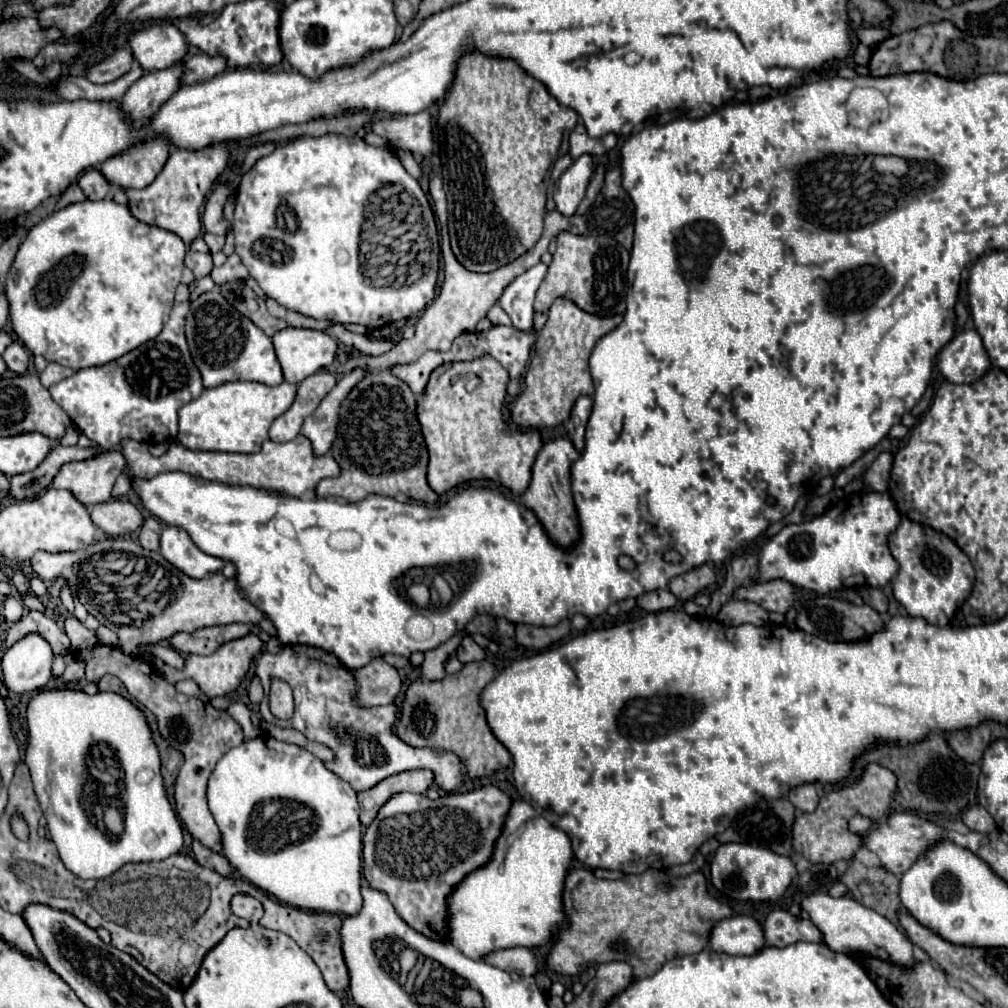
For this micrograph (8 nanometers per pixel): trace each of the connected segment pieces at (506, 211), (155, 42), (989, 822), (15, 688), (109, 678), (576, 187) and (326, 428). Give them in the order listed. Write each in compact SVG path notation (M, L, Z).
M478 51L474 53L466 53L464 57L460 57L458 67L456 67L456 79L440 107L440 115L438 115L438 139L440 139L440 157L442 157L442 181L444 181L444 191L448 197L448 229L450 229L450 239L452 239L452 251L456 255L456 259L468 269L468 271L476 271L476 273L488 273L494 269L500 269L508 263L512 263L514 259L522 257L524 253L528 253L540 239L542 235L542 223L544 223L544 215L546 215L546 185L548 185L548 173L554 165L554 161L558 159L560 153L560 145L562 145L562 137L566 129L572 129L576 125L578 115L568 109L562 107L548 91L546 87L532 79L530 75L526 75L514 61L510 59L492 59L486 57Z
M166 21L146 25L140 31L132 33L128 37L128 45L134 59L142 65L144 71L168 69L174 63L182 61L188 51L184 35L176 25L166 25Z
M976 805L976 807L970 807L962 813L962 821L972 829L972 831L978 831L978 833L992 833L996 831L996 823L994 819L990 817L990 813Z
M36 633L14 643L2 659L4 685L10 693L36 693L46 687L52 677L52 647Z
M104 675L98 681L98 691L114 691L114 693L122 693L122 683L114 677L114 675Z
M582 155L578 157L558 179L556 189L554 189L554 201L556 201L556 211L562 213L564 217L572 217L584 199L586 187L592 177L592 157Z
M354 369L352 373L340 377L336 387L320 401L318 409L310 417L306 417L302 425L302 435L310 439L316 457L328 453L332 445L332 437L336 437L336 425L338 425L336 413L340 409L340 401L344 399L344 393L348 393L348 389L352 389L352 385L360 381L360 377L364 377L362 369Z

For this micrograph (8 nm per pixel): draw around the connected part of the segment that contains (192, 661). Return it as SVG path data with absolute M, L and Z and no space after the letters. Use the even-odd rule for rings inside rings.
M252 633L252 635L246 635L246 637L242 637L242 639L234 639L234 641L230 641L230 643L224 643L224 645L218 647L212 655L188 655L182 669L174 669L174 667L166 665L166 667L162 669L162 675L164 675L170 683L176 683L176 681L180 681L180 679L192 679L192 681L198 683L200 691L202 691L206 697L210 697L210 699L222 697L222 695L230 693L230 691L234 691L234 689L242 683L244 675L246 675L248 669L250 669L252 657L254 657L260 649L262 649L262 641L258 639L258 635Z

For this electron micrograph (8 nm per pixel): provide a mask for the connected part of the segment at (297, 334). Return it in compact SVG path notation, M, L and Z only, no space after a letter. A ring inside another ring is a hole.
M286 327L272 335L284 381L300 383L336 357L336 341L324 331Z

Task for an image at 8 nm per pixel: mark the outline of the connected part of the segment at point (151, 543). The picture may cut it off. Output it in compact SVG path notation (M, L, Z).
M148 517L140 529L140 545L148 551L158 551L160 547L160 521L156 517Z

